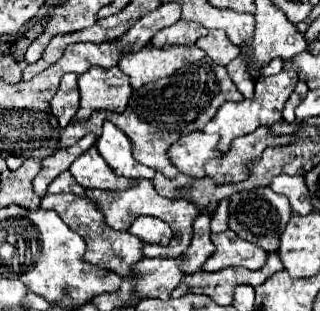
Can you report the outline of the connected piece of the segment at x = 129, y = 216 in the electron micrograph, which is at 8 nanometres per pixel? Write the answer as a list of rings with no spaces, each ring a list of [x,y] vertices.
[[[137,179],[135,187],[127,189],[127,191],[101,191],[101,189],[93,189],[87,193],[89,199],[97,201],[97,205],[101,207],[105,221],[113,227],[113,229],[129,229],[131,223],[139,217],[139,215],[153,215],[163,219],[165,223],[175,227],[175,235],[181,235],[179,240],[173,237],[173,241],[167,247],[161,245],[145,245],[145,257],[178,257],[189,247],[191,243],[191,231],[193,231],[193,219],[199,215],[199,209],[187,201],[187,199],[167,199],[161,197],[153,183],[149,179]]]

